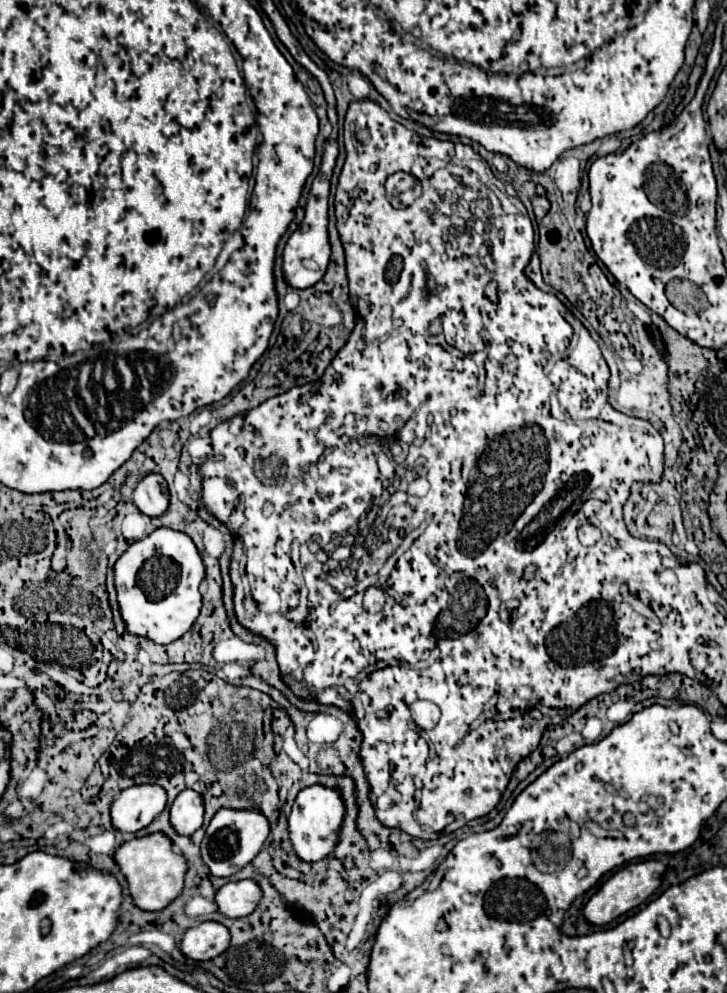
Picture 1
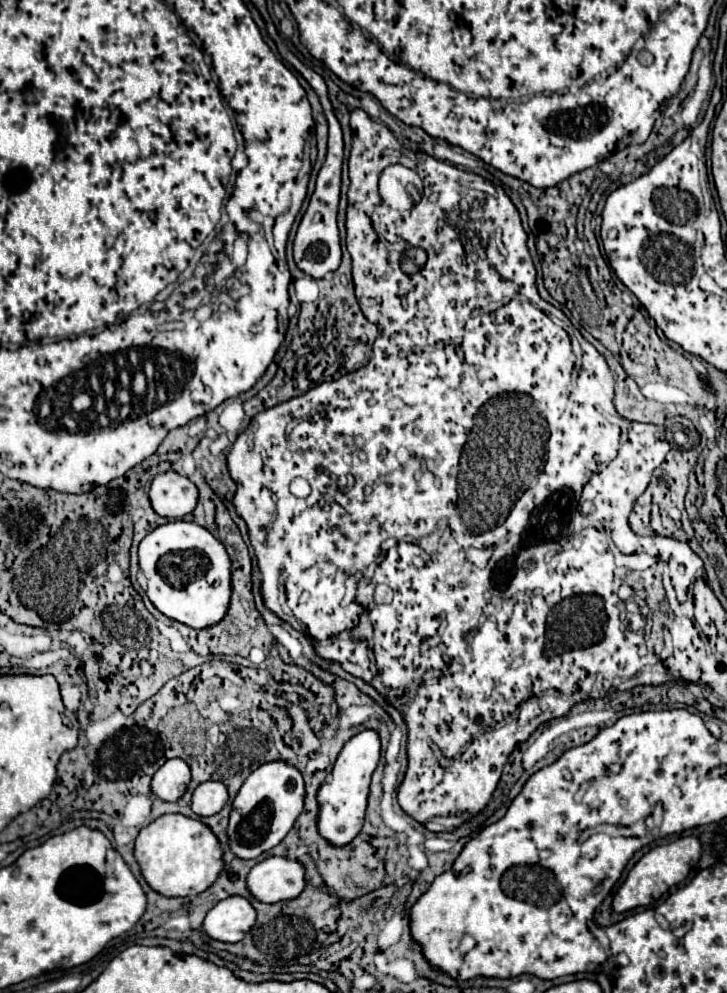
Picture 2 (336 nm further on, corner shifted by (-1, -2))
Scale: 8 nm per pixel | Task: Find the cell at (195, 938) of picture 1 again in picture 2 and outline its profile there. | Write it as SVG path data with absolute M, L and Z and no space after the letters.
M231 896L215 904L203 922L203 932L219 942L239 942L255 924L253 906L241 898Z

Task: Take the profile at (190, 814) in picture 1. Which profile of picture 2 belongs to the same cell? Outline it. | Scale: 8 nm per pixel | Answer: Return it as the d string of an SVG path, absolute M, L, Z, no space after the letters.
M203 782L195 788L191 798L191 810L197 816L213 816L227 802L227 788L221 782Z

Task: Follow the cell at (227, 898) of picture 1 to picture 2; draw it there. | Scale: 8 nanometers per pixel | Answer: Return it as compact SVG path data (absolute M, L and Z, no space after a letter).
M273 856L255 864L247 876L247 888L251 896L265 904L291 900L301 894L303 886L303 866L281 856Z

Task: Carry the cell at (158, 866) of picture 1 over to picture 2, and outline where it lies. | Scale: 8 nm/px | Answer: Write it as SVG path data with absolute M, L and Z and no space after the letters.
M165 814L139 830L135 840L135 858L151 890L161 896L197 896L207 890L223 870L223 852L211 830L183 814Z

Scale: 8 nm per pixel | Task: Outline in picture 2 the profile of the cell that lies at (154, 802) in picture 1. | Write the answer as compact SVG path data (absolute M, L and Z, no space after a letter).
M181 758L167 760L151 780L151 792L161 798L163 802L175 802L187 790L191 780L189 766Z

